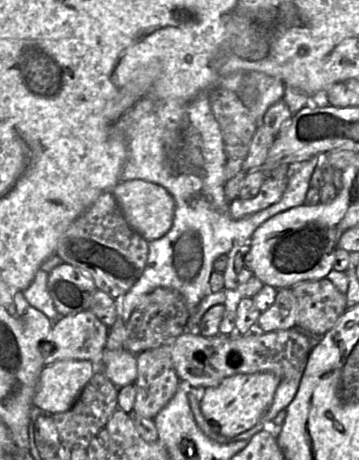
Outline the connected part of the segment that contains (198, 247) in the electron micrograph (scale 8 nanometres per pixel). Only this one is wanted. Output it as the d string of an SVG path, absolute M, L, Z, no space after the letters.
M201 92L190 101L156 101L145 96L128 110L125 123L128 158L120 174L120 181L143 180L162 186L175 200L175 213L173 225L168 233L160 239L149 242L145 269L138 281L121 299L123 322L125 324L130 319L140 299L156 288L178 291L183 296L191 314L201 300L210 293L209 280L214 271L213 263L220 255L227 255L235 246L249 243L254 231L268 219L304 204L318 157L314 156L288 165L288 184L277 203L241 219L233 219L229 210L230 202L225 195L226 155L222 132L211 110L207 92Z

